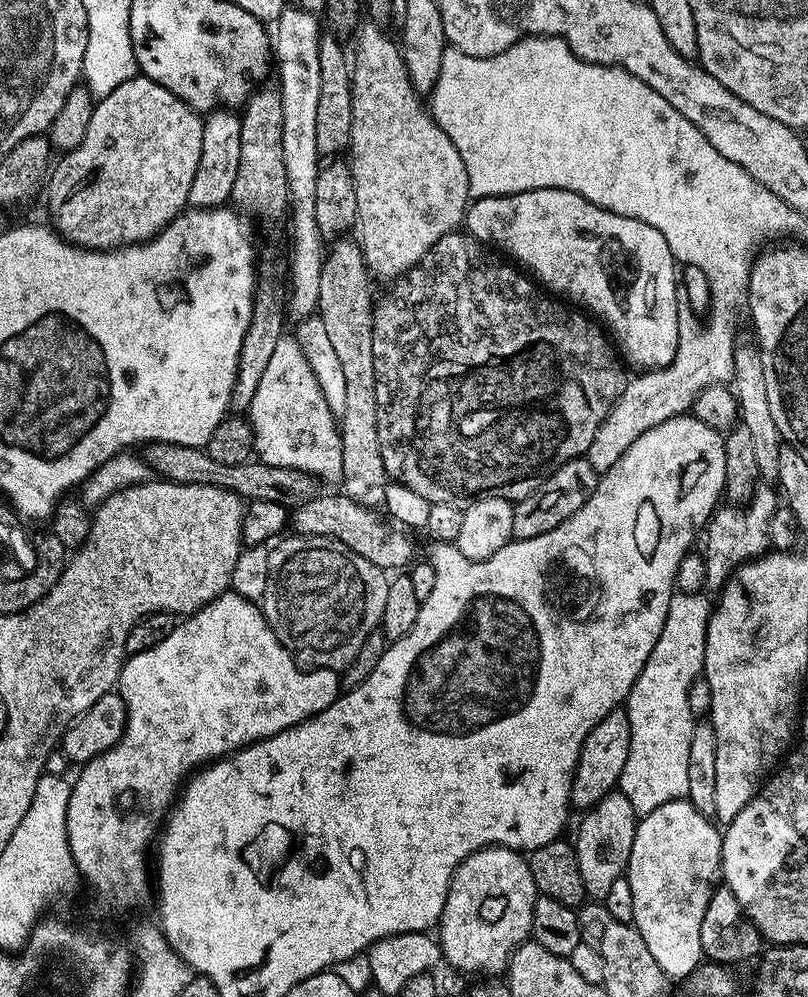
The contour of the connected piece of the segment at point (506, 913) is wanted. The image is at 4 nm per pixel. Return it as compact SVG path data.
M493 846L467 856L452 873L452 884L448 887L446 906L438 925L439 946L446 964L460 972L484 972L480 974L499 977L507 969L513 950L532 935L537 895L528 861L517 849Z

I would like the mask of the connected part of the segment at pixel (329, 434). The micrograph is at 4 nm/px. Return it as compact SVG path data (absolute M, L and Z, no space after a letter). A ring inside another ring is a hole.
M286 334L278 346L274 346L274 354L262 378L258 378L258 391L246 414L252 431L256 433L254 452L259 463L309 472L320 482L340 480L342 438L338 418L331 412L318 378L295 335Z

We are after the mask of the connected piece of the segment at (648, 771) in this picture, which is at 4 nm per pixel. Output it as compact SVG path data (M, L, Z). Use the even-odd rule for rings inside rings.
M681 590L672 595L662 634L658 634L658 642L654 642L654 650L650 650L650 658L646 658L642 674L638 674L626 701L626 711L630 718L630 754L626 758L626 766L622 766L618 791L630 798L630 806L634 806L640 818L658 810L658 806L666 802L685 799L688 794L690 738L694 723L694 714L690 710L690 686L695 680L701 679L704 670L708 617L714 611L713 601L708 601L704 595L703 591Z

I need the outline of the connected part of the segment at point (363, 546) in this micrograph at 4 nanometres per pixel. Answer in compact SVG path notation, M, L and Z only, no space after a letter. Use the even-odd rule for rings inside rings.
M318 494L313 500L298 506L291 513L290 528L298 536L321 536L342 542L342 546L350 546L350 550L362 554L362 558L366 558L382 570L407 569L413 563L412 555L416 552L411 538L408 537L411 535L407 531L393 526L387 519L379 520L376 515L377 513L373 509L365 508L364 505L354 502L346 495L324 496L324 494Z

